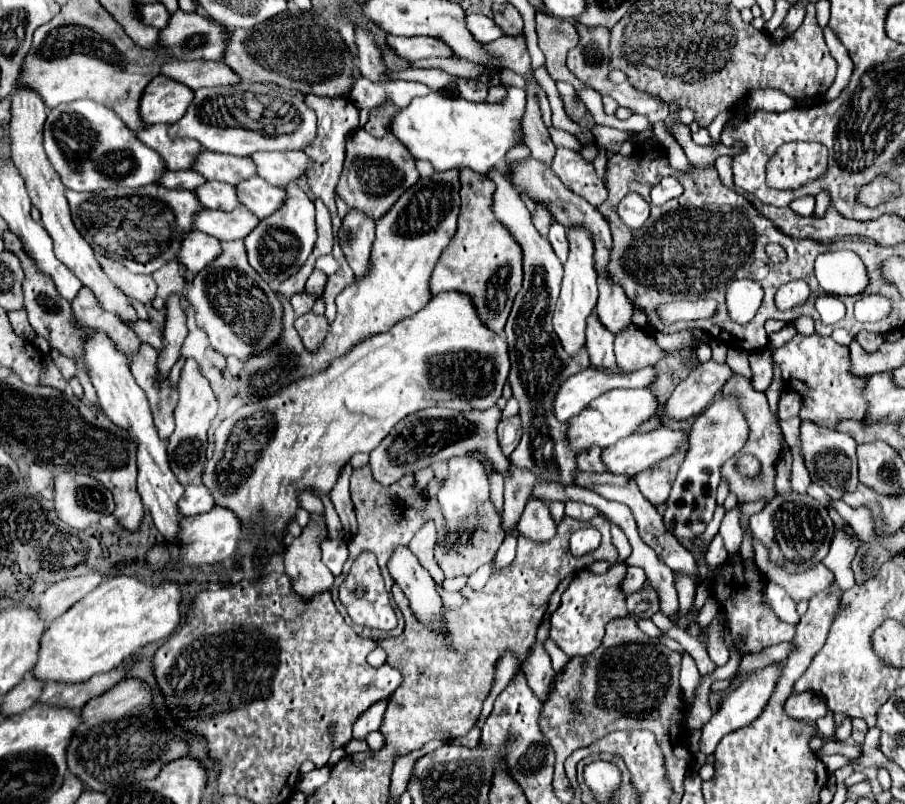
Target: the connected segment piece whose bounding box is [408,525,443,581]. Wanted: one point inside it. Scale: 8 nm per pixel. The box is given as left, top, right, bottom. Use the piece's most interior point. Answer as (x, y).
(424, 540)

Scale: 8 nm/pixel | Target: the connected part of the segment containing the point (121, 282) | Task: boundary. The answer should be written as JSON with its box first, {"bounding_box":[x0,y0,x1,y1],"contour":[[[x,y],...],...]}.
{"bounding_box":[98,257,156,305],"contour":[[[98,257],[98,261],[102,263],[102,269],[106,271],[106,275],[110,275],[110,279],[132,299],[148,305],[154,295],[156,295],[156,283],[152,279],[152,275],[134,275],[130,273],[126,267],[122,267],[122,263],[114,261],[114,259],[106,259],[106,257]]]}

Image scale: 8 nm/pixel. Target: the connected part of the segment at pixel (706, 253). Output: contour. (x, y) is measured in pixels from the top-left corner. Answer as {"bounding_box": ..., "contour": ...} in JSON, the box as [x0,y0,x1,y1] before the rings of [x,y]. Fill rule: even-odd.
{"bounding_box":[598,149,832,351],"contour":[[[648,149],[648,151],[638,151],[634,157],[622,157],[622,155],[612,155],[608,159],[608,173],[606,173],[606,189],[608,189],[608,199],[598,207],[598,211],[604,215],[604,219],[610,225],[612,231],[612,251],[610,251],[610,261],[606,267],[608,279],[618,283],[624,291],[626,297],[632,301],[636,309],[642,309],[650,321],[650,325],[660,331],[660,333],[676,333],[688,327],[688,323],[676,323],[676,325],[664,325],[658,315],[656,307],[668,301],[680,301],[680,299],[716,299],[718,307],[712,319],[708,321],[694,321],[692,327],[708,329],[712,325],[718,327],[726,335],[714,335],[710,329],[706,331],[714,339],[726,343],[728,347],[734,349],[744,349],[744,351],[756,351],[764,349],[764,323],[768,319],[784,319],[790,321],[800,315],[808,315],[816,321],[816,333],[818,335],[830,335],[832,327],[822,325],[818,311],[810,305],[814,305],[814,299],[818,295],[818,283],[816,277],[812,275],[814,269],[814,257],[818,255],[818,249],[822,249],[822,243],[814,243],[812,239],[794,239],[784,233],[778,233],[778,229],[764,217],[760,215],[754,205],[750,205],[748,199],[738,195],[734,189],[728,189],[722,185],[718,179],[716,169],[698,169],[692,167],[686,173],[674,171],[668,165],[666,153],[658,149]],[[662,177],[676,177],[682,187],[684,195],[678,199],[668,201],[662,207],[652,205],[648,221],[640,229],[630,229],[626,227],[618,215],[612,211],[614,205],[626,197],[630,191],[640,193],[644,199],[650,197],[650,189],[658,185]],[[768,243],[780,243],[788,255],[788,259],[782,265],[770,265],[770,275],[760,281],[764,289],[764,301],[762,307],[758,309],[756,317],[746,323],[746,325],[728,325],[728,311],[726,311],[726,287],[732,283],[732,279],[742,279],[744,273],[750,277],[750,265],[754,259],[766,259],[764,247]],[[734,247],[738,251],[734,253]],[[788,279],[804,279],[810,285],[810,297],[804,305],[794,307],[792,311],[776,311],[774,305],[774,295],[776,289]]]}

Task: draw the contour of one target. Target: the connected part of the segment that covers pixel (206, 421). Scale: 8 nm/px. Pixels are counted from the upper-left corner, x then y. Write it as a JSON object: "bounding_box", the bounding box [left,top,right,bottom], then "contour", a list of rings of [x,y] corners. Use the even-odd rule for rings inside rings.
{"bounding_box":[168,359,218,485],"contour":[[[188,359],[184,369],[182,369],[182,377],[180,377],[180,383],[178,383],[178,393],[180,393],[180,401],[178,401],[178,407],[174,411],[176,429],[168,439],[168,457],[170,457],[170,467],[172,467],[174,475],[178,477],[178,481],[182,485],[190,485],[190,483],[200,479],[202,467],[206,465],[208,427],[210,427],[212,419],[216,417],[218,401],[216,401],[216,397],[210,389],[210,383],[204,379],[204,375],[200,373],[194,359]]]}

